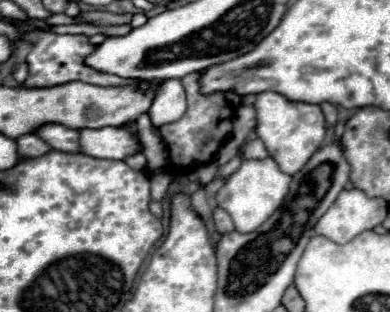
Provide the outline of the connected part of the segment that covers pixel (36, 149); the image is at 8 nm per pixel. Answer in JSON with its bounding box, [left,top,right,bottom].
[16,134,52,158]

